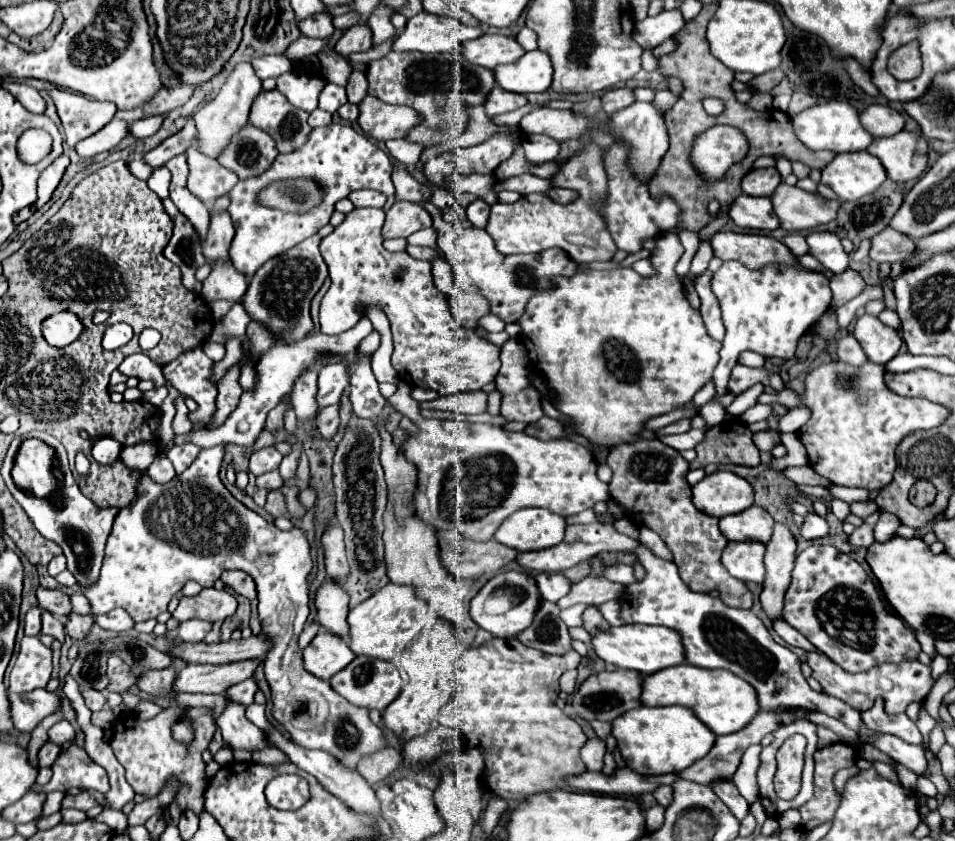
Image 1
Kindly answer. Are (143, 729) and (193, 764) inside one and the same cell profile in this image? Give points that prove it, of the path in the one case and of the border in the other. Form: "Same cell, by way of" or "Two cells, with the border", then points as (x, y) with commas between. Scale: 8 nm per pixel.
Same cell, by way of (167, 754)

